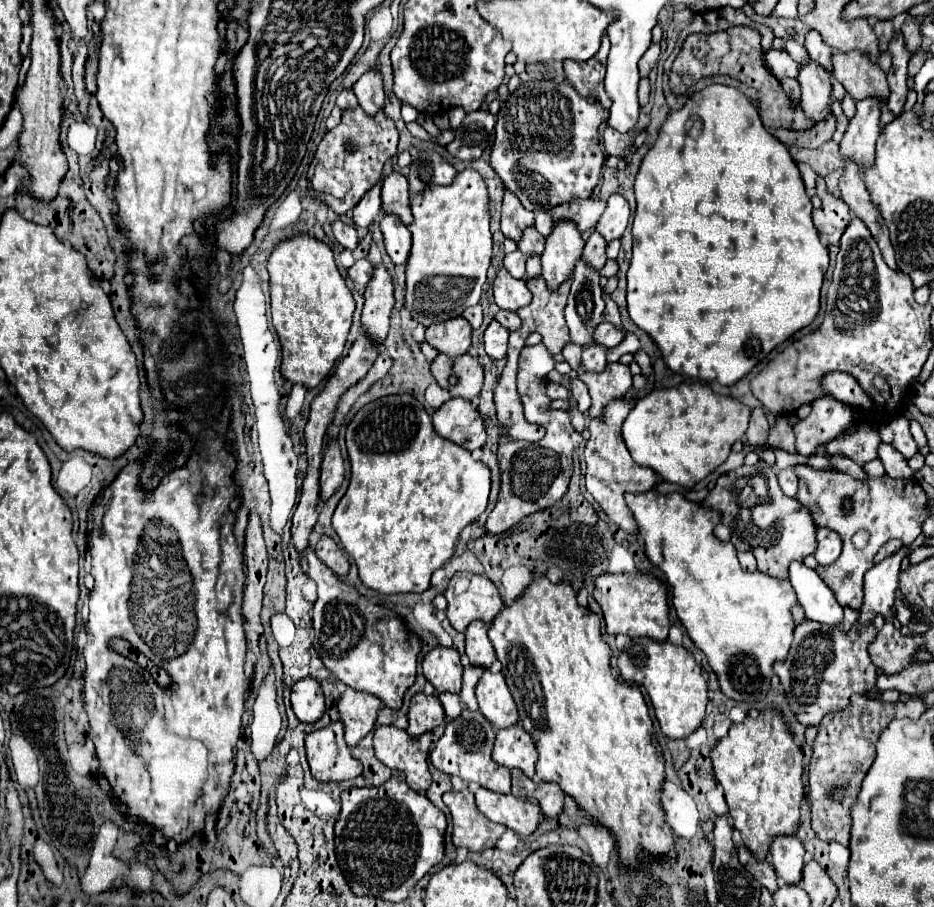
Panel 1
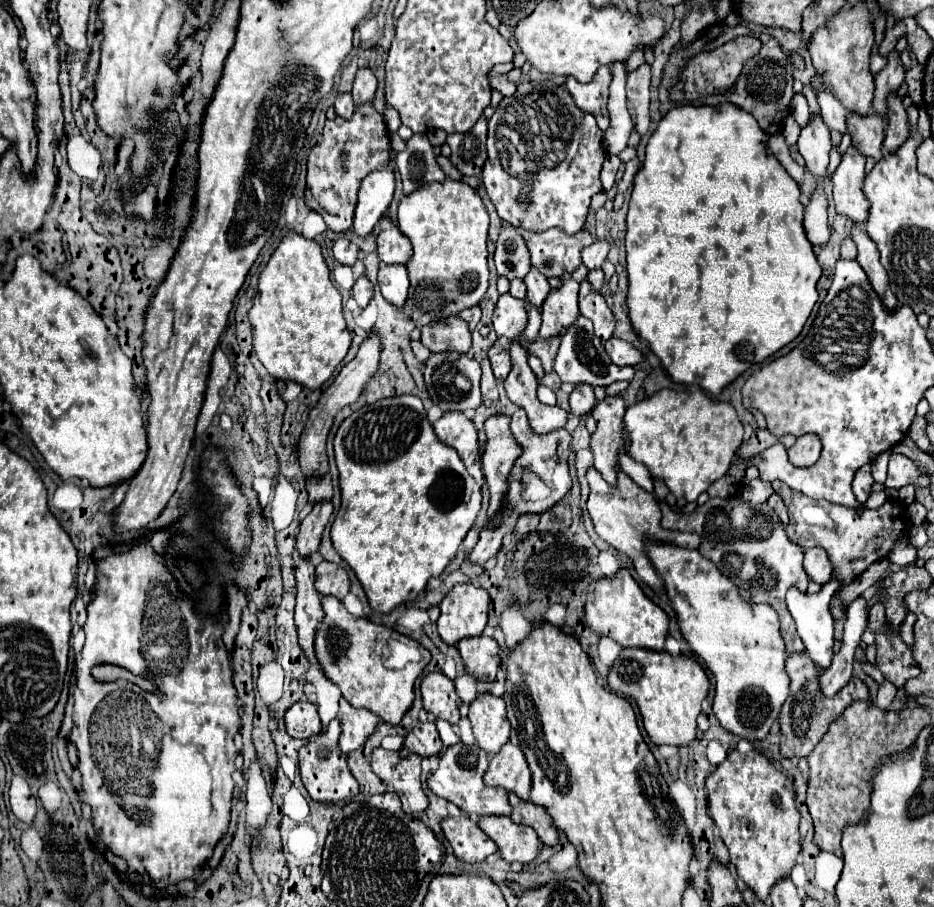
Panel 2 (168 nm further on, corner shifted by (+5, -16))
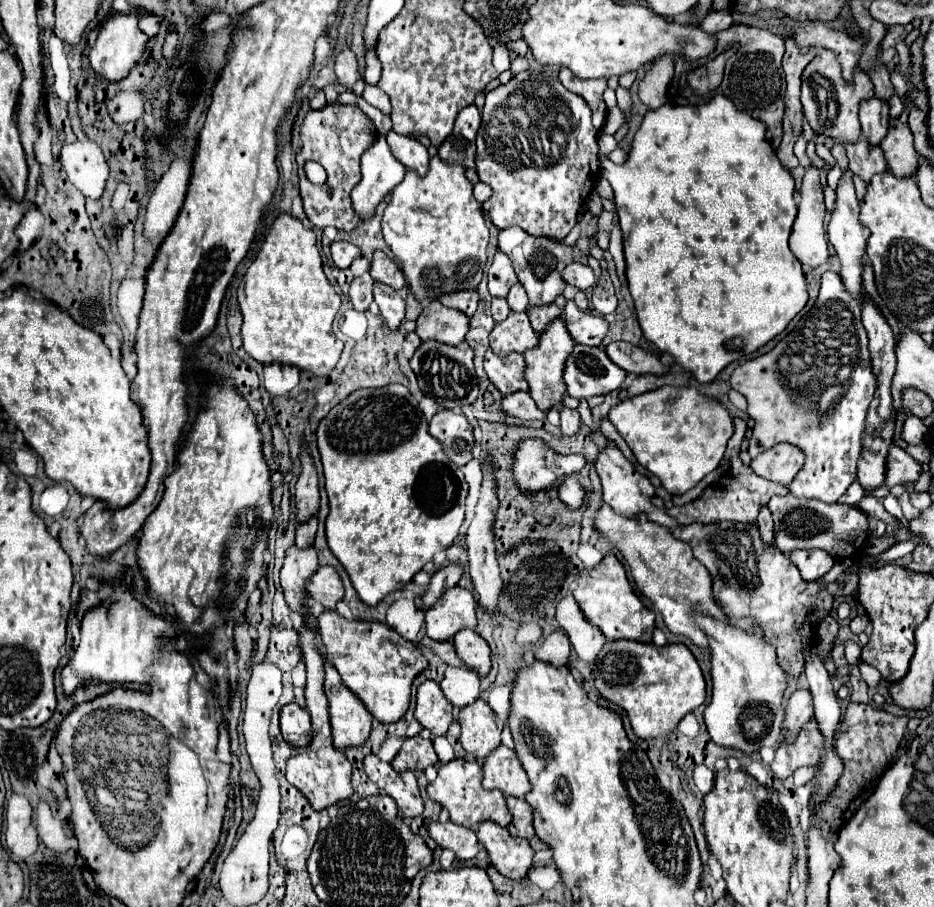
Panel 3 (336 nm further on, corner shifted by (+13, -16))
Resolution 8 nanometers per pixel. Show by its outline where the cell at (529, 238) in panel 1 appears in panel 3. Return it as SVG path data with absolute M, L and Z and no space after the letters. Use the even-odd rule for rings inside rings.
M545 304L545 308L527 308L525 312L527 312L527 316L533 324L533 330L537 334L543 332L545 324L549 324L553 318L557 318L561 314L561 310L555 304Z

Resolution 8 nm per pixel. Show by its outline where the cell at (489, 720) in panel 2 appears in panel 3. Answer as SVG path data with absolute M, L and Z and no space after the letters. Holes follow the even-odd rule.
M475 700L461 708L457 720L461 724L459 740L475 758L487 758L501 744L503 724L487 702Z

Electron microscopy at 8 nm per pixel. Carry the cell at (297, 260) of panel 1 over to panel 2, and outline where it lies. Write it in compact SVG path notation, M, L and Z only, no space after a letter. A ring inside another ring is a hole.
M289 230L263 268L259 284L257 298L249 310L255 356L275 378L293 380L311 390L321 388L343 362L351 346L341 294L329 280L329 268L321 256L321 246Z

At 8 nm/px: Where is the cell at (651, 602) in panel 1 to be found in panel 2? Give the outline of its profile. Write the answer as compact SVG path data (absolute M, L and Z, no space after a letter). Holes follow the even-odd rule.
M621 568L611 578L605 576L595 582L595 590L587 596L585 602L585 620L593 632L609 636L621 646L641 646L649 650L663 650L669 624L667 614L643 594L627 568Z

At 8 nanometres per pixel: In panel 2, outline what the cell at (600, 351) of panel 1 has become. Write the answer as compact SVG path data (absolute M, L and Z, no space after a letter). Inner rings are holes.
M577 386L571 396L569 396L569 406L571 406L571 414L575 416L585 416L593 410L595 406L595 396L593 396L593 388L589 386Z

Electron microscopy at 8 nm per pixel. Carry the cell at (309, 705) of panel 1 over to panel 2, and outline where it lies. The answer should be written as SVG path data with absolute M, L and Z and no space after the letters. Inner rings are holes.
M299 700L297 704L293 704L285 714L285 730L291 738L307 740L311 736L317 736L323 730L323 726L315 704L307 700Z

